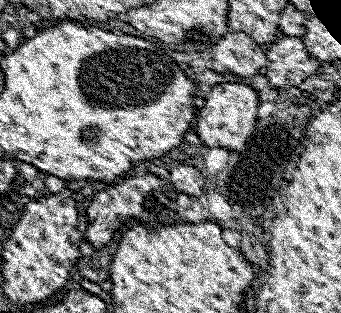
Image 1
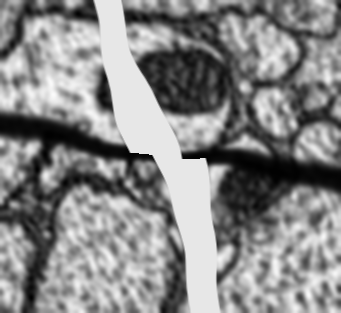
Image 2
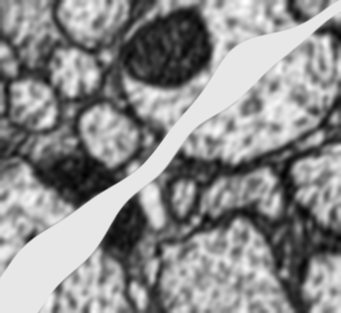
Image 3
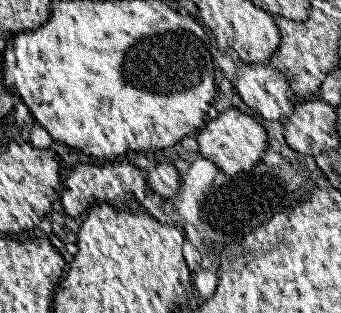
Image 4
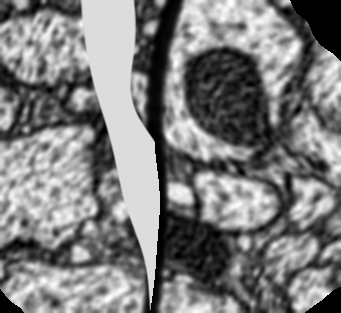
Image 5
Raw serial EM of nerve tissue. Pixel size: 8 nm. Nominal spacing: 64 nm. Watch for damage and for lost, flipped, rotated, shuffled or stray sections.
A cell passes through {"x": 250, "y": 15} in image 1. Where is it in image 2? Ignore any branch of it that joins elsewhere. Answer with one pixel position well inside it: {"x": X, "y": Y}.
{"x": 328, "y": 67}

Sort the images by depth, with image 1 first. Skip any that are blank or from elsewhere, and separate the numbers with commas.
1, 5, 4, 2, 3

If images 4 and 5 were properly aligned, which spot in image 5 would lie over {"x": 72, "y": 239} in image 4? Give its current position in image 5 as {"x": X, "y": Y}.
{"x": 37, "y": 124}

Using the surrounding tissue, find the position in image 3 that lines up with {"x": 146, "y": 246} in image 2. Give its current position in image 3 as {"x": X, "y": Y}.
{"x": 186, "y": 278}

